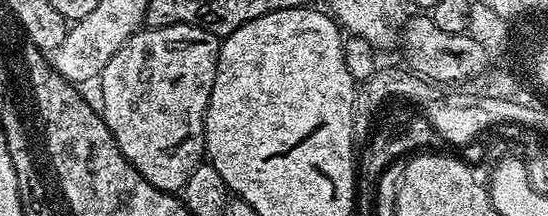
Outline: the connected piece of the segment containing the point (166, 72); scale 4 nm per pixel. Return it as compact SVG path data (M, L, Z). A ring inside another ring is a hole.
M190 24L141 28L118 48L100 72L110 132L126 160L154 188L183 191L188 175L205 157L204 117L214 88L221 39Z

